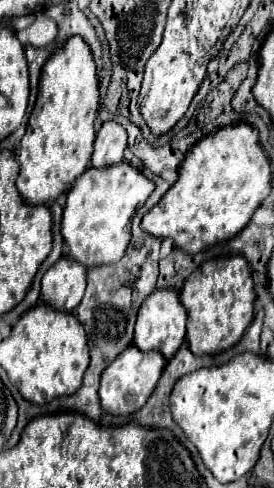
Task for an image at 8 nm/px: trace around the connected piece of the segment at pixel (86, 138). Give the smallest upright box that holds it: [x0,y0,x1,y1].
[17,36,99,204]

